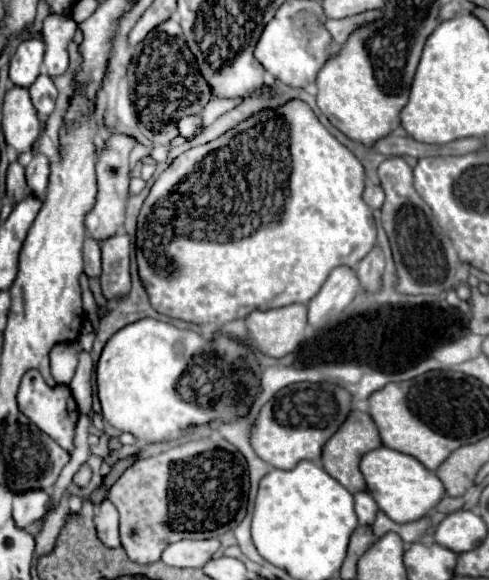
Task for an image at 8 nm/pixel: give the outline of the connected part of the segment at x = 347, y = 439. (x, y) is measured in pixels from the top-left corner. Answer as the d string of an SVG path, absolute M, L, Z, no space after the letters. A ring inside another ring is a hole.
M352 409L350 415L346 417L346 421L340 425L340 429L326 441L324 449L322 449L322 467L326 469L326 473L330 473L336 481L340 481L350 493L358 493L362 491L366 485L364 485L364 477L358 469L358 463L360 463L360 457L376 447L380 447L380 437L378 437L378 429L372 421L372 417L364 411L358 411L358 409Z

